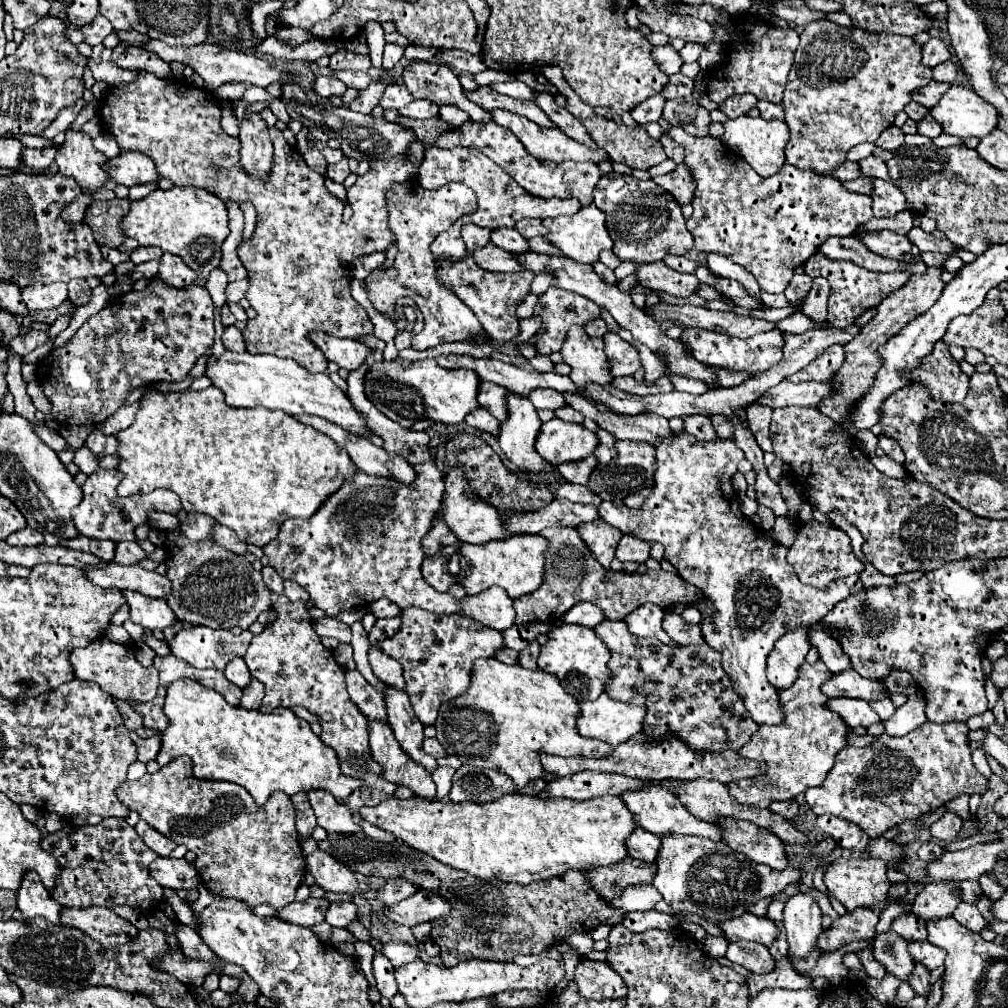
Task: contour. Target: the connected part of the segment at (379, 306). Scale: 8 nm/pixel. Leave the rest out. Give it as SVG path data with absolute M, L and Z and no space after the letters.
M410 180L392 186L390 194L386 194L386 204L390 214L390 230L394 232L398 244L398 256L394 266L386 270L374 270L366 278L368 296L376 310L386 318L396 320L398 312L394 305L398 298L408 296L418 304L424 314L424 328L412 338L414 350L428 350L446 342L488 342L486 332L482 326L478 326L478 318L474 318L474 312L454 294L450 294L448 288L438 284L434 274L434 256L430 252L430 244L440 232L448 230L448 226L460 216L476 210L476 194L468 186L456 182L444 184L438 190L424 190L416 180Z

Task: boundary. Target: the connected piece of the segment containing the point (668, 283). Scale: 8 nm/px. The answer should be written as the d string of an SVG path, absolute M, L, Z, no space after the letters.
M664 262L640 264L636 270L636 276L642 286L648 286L652 290L666 292L672 296L682 296L682 298L692 296L700 288L700 282L694 274L676 272L668 268Z

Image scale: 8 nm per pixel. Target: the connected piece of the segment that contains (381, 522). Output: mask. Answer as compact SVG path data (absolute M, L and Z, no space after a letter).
M424 462L416 464L416 480L412 486L406 486L394 478L378 478L378 476L368 476L362 474L360 470L354 474L352 480L348 480L338 492L334 492L322 508L314 514L310 520L302 518L288 518L282 522L278 536L264 546L264 556L268 558L268 564L274 566L274 570L282 578L290 578L298 582L308 594L310 602L324 610L326 616L338 616L344 610L370 604L382 597L392 600L400 608L408 606L418 606L430 612L438 614L452 614L460 612L468 618L474 618L476 622L482 622L488 628L494 630L506 630L514 626L514 608L510 602L510 596L500 588L492 586L484 594L478 596L468 596L464 600L454 600L450 594L438 594L420 574L420 564L424 560L422 552L422 536L430 530L434 512L440 506L442 494L444 494L444 476L436 468L434 462Z

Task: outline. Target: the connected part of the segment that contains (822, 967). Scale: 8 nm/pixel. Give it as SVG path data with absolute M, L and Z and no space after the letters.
M872 940L850 942L850 944L840 946L840 948L834 952L822 954L818 960L816 968L804 972L803 975L812 978L824 977L829 981L830 985L838 986L847 980L848 977L848 970L842 962L843 955L847 952L862 950L862 948L872 948Z

